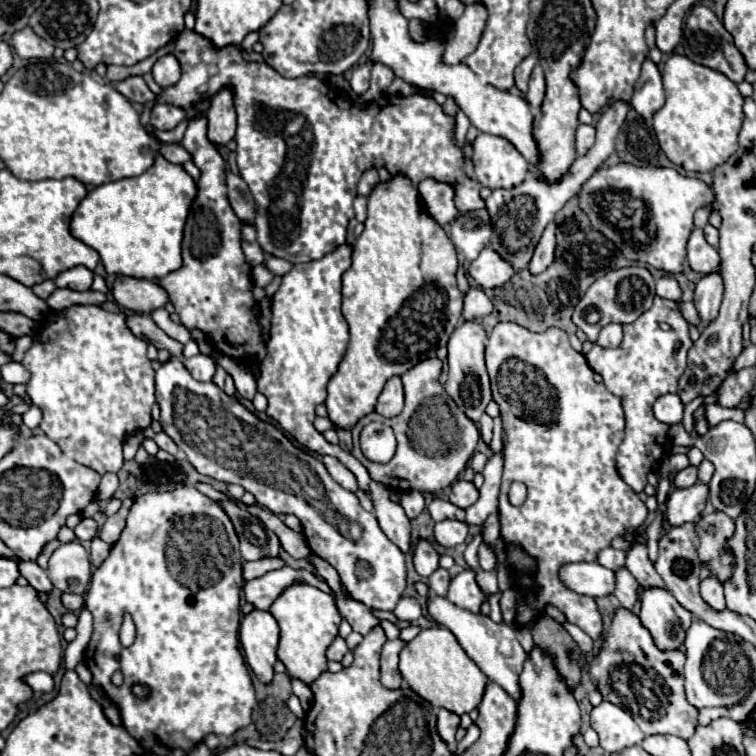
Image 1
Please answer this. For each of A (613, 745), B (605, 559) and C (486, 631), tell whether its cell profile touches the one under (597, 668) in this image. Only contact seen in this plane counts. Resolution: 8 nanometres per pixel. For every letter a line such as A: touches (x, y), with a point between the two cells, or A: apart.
A: touches (629, 713)
B: apart
C: apart

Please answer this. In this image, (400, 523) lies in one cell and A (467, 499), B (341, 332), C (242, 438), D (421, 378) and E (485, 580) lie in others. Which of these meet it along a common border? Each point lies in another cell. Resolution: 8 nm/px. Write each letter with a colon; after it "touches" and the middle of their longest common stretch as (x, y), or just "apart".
A: apart
B: touches (368, 488)
C: touches (386, 534)
D: touches (382, 484)
E: apart

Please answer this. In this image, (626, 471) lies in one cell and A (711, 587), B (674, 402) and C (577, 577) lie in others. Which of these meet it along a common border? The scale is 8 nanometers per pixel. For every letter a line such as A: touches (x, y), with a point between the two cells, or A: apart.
A: apart
B: touches (653, 410)
C: apart

